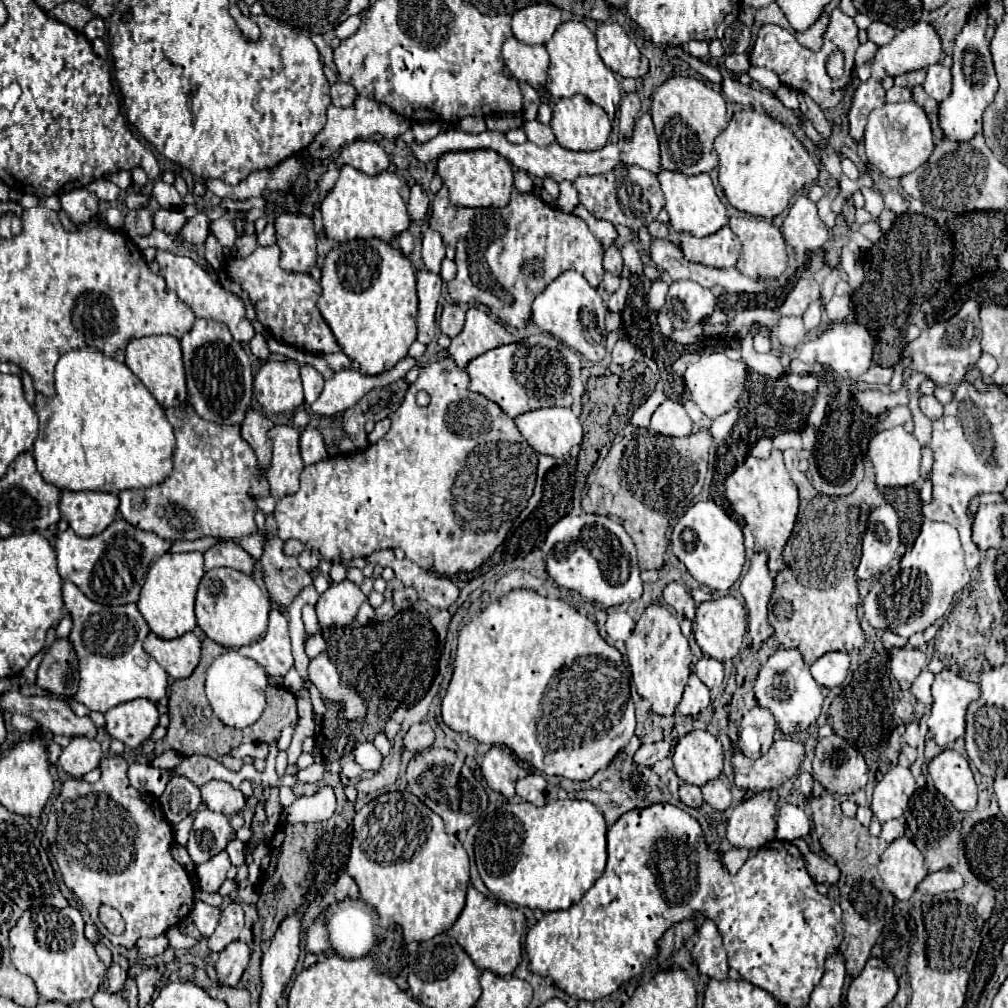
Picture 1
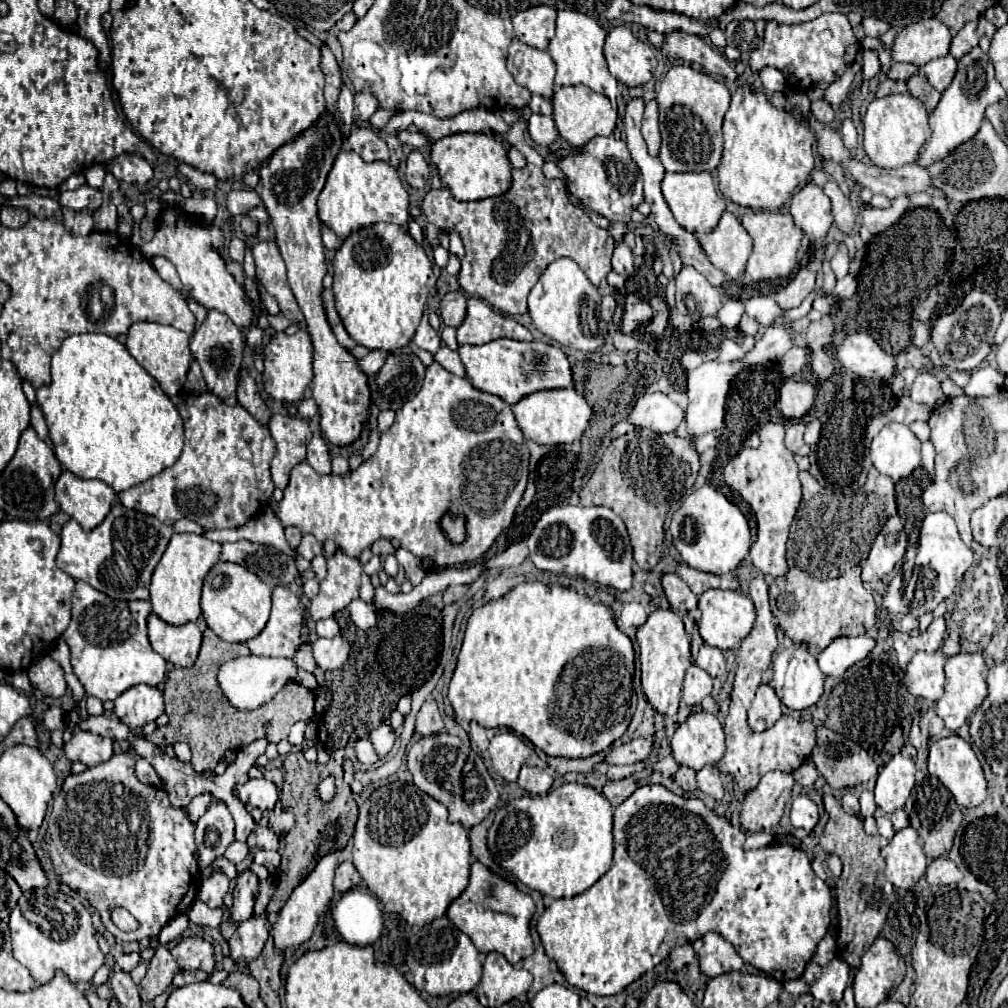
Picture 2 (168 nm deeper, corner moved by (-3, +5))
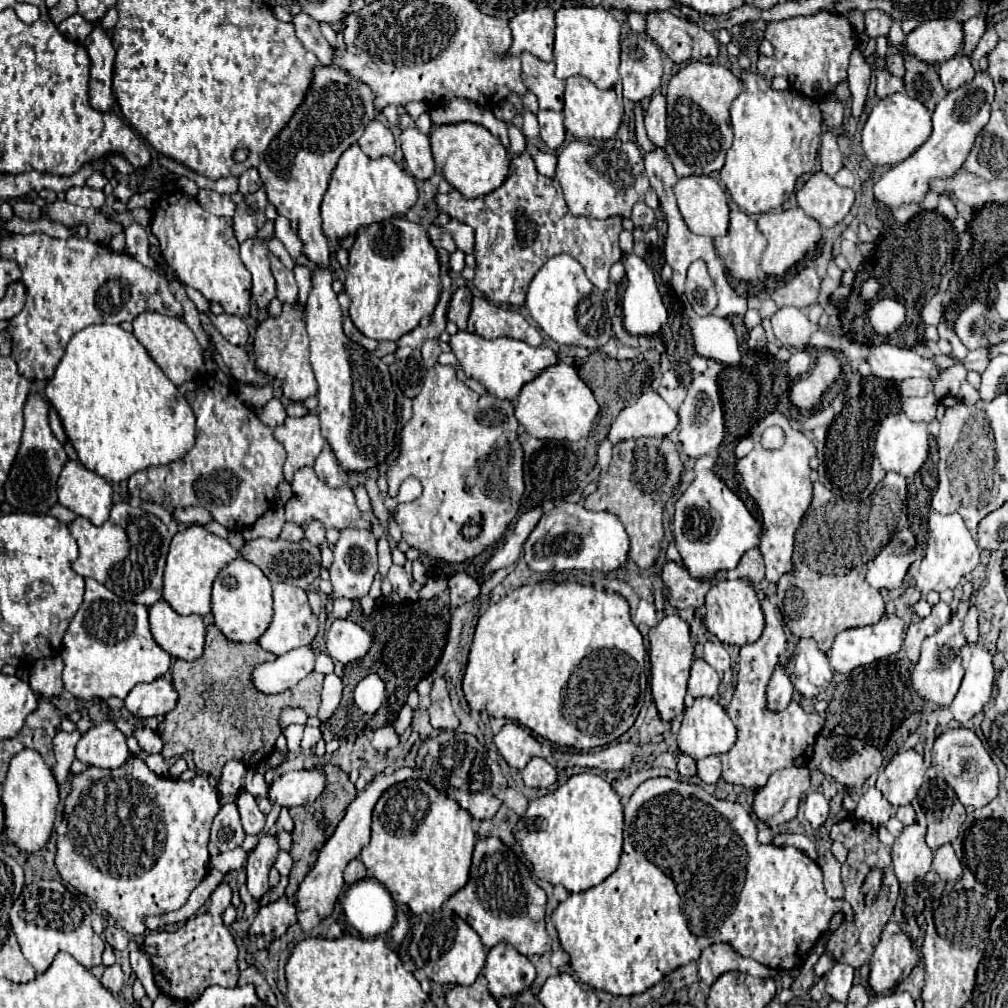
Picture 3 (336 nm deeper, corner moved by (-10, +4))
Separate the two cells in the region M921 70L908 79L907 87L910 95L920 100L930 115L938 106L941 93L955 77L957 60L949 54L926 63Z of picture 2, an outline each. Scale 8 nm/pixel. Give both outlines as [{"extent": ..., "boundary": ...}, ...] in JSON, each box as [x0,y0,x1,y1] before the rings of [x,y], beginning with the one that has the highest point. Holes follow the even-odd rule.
[{"extent":[921,55,957,93],"boundary":[[[946,55],[939,59],[934,59],[926,63],[921,68],[922,72],[926,74],[930,85],[937,89],[938,92],[943,93],[944,90],[952,83],[957,71],[957,60],[954,57]]]},{"extent":[907,71,941,115],"boundary":[[[921,71],[908,79],[907,87],[910,95],[916,97],[924,104],[929,115],[934,112],[941,99],[941,94],[930,85],[925,73]]]}]

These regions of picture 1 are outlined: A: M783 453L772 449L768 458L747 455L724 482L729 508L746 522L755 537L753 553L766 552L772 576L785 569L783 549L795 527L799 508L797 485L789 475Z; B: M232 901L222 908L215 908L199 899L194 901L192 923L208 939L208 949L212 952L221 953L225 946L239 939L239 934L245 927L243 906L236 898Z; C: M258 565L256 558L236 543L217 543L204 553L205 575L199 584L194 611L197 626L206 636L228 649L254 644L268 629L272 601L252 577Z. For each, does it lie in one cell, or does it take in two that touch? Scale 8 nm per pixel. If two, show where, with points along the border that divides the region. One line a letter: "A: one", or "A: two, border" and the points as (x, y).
A: one
B: two, border (222, 908), (218, 923), (208, 938)
C: two, border (206, 571), (215, 567), (225, 566), (251, 575)

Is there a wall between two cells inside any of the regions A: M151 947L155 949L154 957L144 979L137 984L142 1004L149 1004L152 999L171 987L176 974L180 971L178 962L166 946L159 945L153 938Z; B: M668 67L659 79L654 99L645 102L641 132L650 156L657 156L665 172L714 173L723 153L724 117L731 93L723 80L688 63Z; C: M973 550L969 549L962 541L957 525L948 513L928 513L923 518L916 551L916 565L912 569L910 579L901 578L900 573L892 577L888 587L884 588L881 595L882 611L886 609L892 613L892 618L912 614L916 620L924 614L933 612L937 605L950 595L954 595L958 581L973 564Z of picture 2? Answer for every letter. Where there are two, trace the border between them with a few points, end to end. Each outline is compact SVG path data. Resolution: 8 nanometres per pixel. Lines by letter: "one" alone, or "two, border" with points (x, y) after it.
A: one
B: two, border (653, 99), (656, 101), (658, 108), (658, 127), (660, 132), (658, 155)
C: one

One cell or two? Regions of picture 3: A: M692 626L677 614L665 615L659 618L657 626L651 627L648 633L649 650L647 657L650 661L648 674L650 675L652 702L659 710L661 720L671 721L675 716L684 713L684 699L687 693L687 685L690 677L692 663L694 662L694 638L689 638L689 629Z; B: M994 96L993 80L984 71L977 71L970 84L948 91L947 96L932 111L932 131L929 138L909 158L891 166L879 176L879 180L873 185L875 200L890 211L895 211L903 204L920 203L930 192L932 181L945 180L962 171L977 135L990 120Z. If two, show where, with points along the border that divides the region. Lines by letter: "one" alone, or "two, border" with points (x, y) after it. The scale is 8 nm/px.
A: one
B: one

